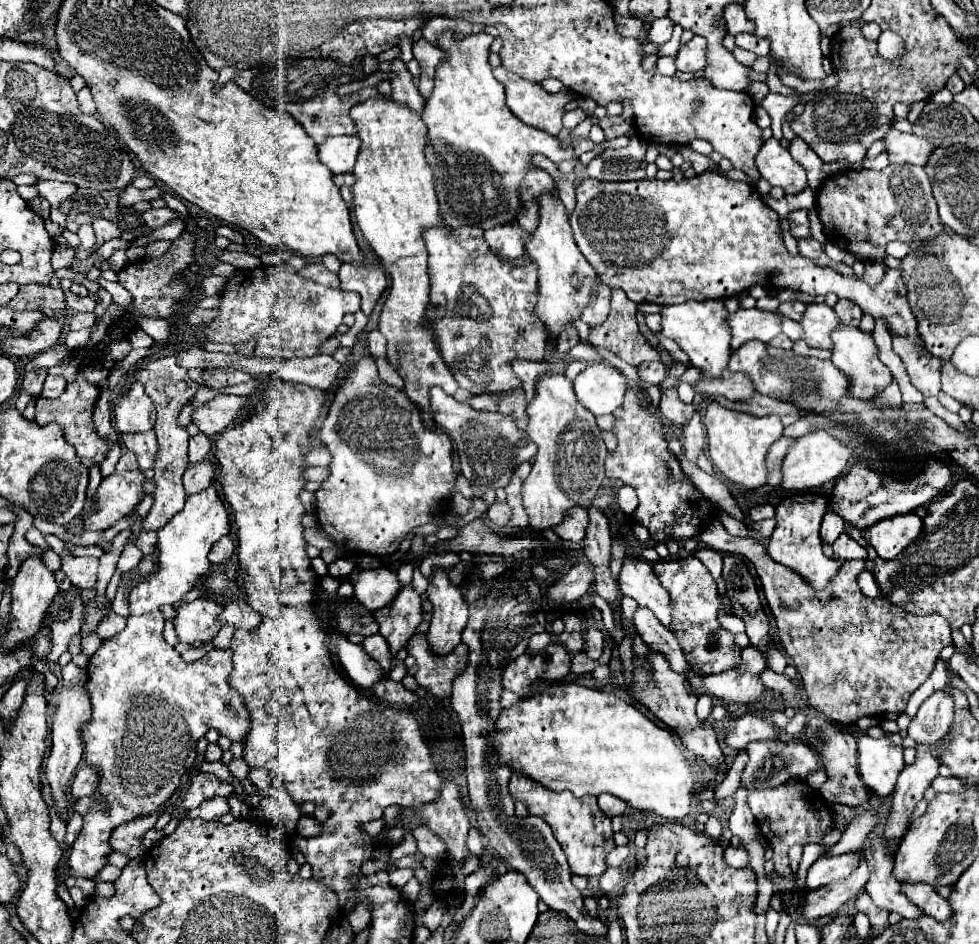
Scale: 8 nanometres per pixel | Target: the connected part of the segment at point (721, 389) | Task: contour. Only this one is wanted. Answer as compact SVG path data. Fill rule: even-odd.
M725 370L723 378L703 378L701 382L695 384L695 390L699 394L721 394L729 398L731 402L749 402L755 396L755 386L751 378L743 372L729 372Z

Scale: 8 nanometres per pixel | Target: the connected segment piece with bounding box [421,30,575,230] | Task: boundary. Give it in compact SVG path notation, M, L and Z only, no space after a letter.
M441 34L439 46L449 54L449 62L441 62L435 74L435 88L433 94L425 102L423 122L427 124L429 132L429 166L435 174L435 190L441 206L441 216L449 228L461 226L479 226L483 230L495 228L501 224L511 224L521 214L521 182L527 172L535 166L533 156L543 154L551 162L559 164L565 160L573 160L573 146L563 148L555 136L545 134L533 126L525 126L519 118L515 118L509 108L505 106L505 88L497 82L487 62L489 44L493 36L489 34L475 34L463 40L453 40L453 34Z

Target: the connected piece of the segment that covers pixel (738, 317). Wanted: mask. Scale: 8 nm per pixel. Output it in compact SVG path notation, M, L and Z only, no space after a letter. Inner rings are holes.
M739 308L735 314L727 316L727 322L733 332L731 350L737 350L747 340L761 340L769 344L777 334L781 334L781 314L777 312Z

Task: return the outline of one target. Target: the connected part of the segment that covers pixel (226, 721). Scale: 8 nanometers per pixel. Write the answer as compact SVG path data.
M213 482L207 490L187 496L185 508L183 508L179 514L175 514L175 516L159 530L159 550L161 550L161 554L159 554L159 558L157 558L157 560L159 560L159 570L157 570L157 574L151 574L149 578L145 578L143 582L137 582L137 584L131 588L129 596L127 596L127 602L129 602L129 616L127 616L127 626L125 626L125 630L119 632L119 634L113 636L113 638L103 640L103 644L99 646L99 650L89 658L89 666L87 666L87 694L89 694L89 700L91 700L93 714L91 714L91 722L85 722L85 726L81 726L81 736L83 736L83 740L85 740L85 760L87 760L87 764L101 770L101 786L99 786L97 794L93 794L93 796L99 798L99 800L105 800L105 802L109 804L109 808L105 810L103 804L97 802L97 804L93 804L91 810L83 816L85 826L83 826L79 838L73 842L73 850L71 850L71 856L69 856L69 870L71 870L73 876L95 878L95 874L107 864L105 856L111 852L111 846L109 846L107 840L109 840L113 828L119 826L119 824L123 824L123 822L129 822L129 820L133 820L133 818L137 818L137 816L153 814L153 812L157 810L157 806L161 806L161 804L175 792L175 788L177 788L179 782L181 782L183 772L195 762L195 742L197 742L199 738L203 738L209 728L215 728L217 732L223 732L223 736L227 736L231 742L247 742L247 736L249 736L249 730L251 730L249 710L245 708L243 698L241 698L241 696L229 686L229 682L227 682L227 678L229 678L231 672L233 672L233 666L231 666L231 652L229 652L229 650L215 650L215 654L205 654L205 656L199 660L199 666L197 666L197 662L191 662L191 664L183 662L183 658L175 652L175 648L169 646L169 644L163 640L163 624L165 624L165 618L163 618L161 606L163 606L163 604L171 604L171 602L179 602L179 600L193 588L193 584L197 582L197 578L203 576L203 574L209 570L207 554L209 554L211 546L213 546L221 536L229 534L229 530L231 530L229 512L227 512L227 508L225 508L225 504L221 502L217 490L219 490L219 484Z

